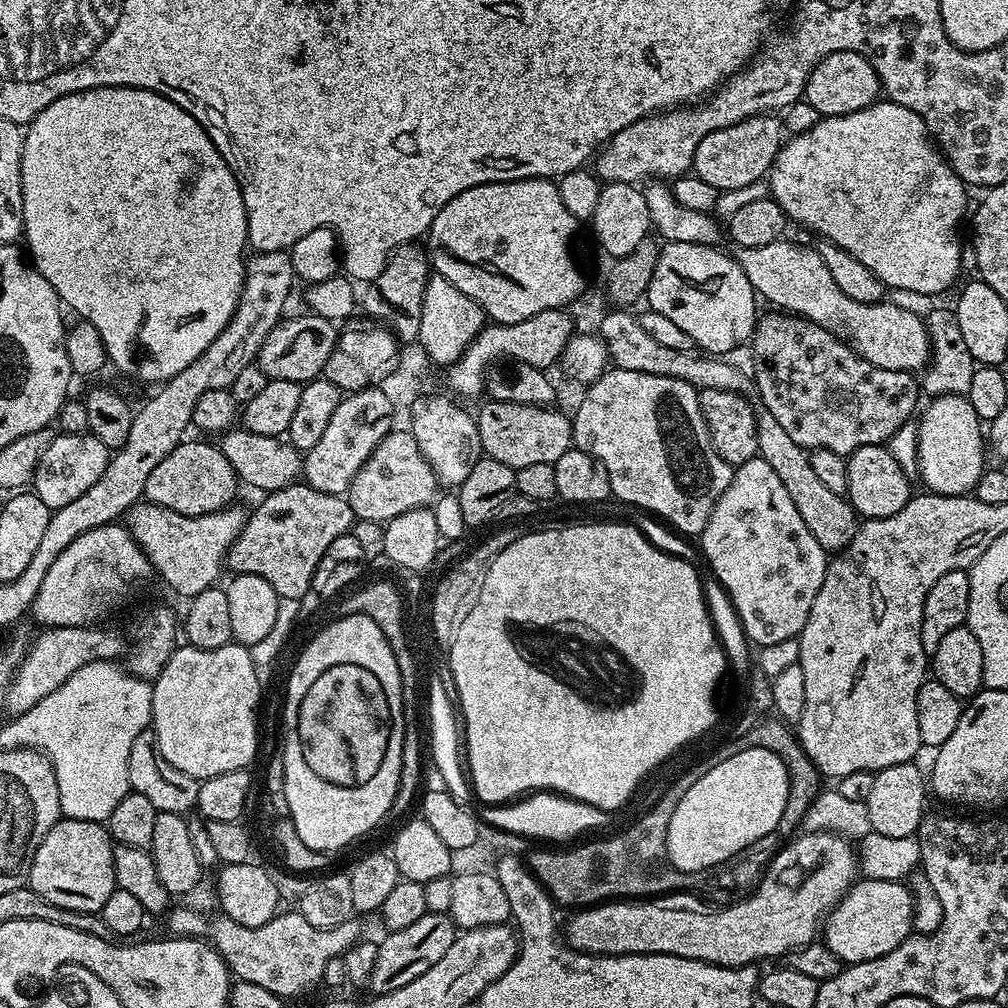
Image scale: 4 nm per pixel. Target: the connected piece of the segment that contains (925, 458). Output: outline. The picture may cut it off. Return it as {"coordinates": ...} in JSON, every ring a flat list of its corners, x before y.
{"coordinates":[[967,395,933,396,928,409,918,416,916,430,916,472,929,493,938,496,967,496,984,472,986,432]]}

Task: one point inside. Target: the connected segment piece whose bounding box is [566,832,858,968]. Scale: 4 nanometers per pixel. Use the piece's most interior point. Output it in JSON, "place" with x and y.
{"place":[818,868]}

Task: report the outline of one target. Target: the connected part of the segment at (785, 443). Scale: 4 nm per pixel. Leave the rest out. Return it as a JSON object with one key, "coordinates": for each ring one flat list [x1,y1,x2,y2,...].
{"coordinates":[[762,406,755,409,756,433,758,434,759,457,768,462,774,469,774,474,781,479,782,486,790,495,796,511,805,522,810,534,814,535,818,544,827,552,843,551,851,542,858,527,858,517,845,497,831,493,814,473,809,462,809,453,794,442,794,438,775,421]]}

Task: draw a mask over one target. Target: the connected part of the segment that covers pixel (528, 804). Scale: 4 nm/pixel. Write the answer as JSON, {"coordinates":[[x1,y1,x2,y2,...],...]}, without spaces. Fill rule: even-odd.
{"coordinates":[[536,792,507,804,485,805,481,809,478,814,485,825,490,824,494,828,512,834,540,838,544,840,542,842,568,840,588,830,604,826,610,820,609,813,601,808,590,806,589,803,582,803,579,800,571,800,559,793]]}

